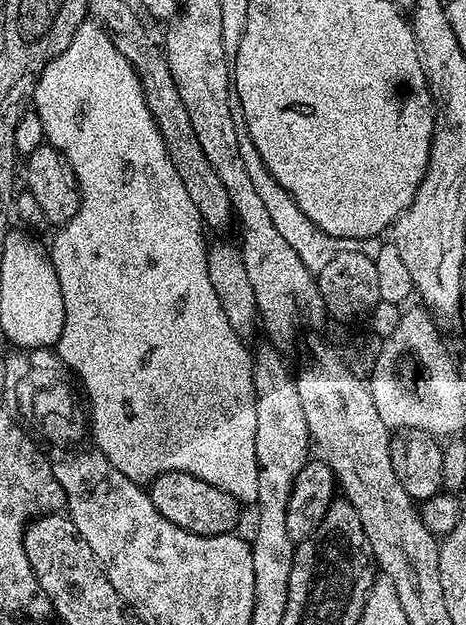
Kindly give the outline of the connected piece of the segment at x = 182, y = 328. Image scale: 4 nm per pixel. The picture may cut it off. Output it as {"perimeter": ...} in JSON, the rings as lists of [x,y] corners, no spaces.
{"perimeter":[[[85,20],[77,28],[75,35],[89,38],[91,44],[91,60],[93,60],[93,102],[95,102],[95,118],[79,118],[79,126],[71,126],[71,134],[63,134],[63,126],[47,124],[44,128],[46,145],[57,148],[71,163],[75,177],[79,179],[79,207],[77,216],[64,226],[58,227],[56,236],[49,242],[49,253],[53,260],[53,268],[57,272],[57,280],[61,282],[61,296],[65,302],[65,326],[61,328],[61,336],[57,347],[57,358],[64,362],[77,377],[83,381],[85,402],[89,407],[89,430],[95,434],[94,445],[107,457],[109,464],[117,468],[125,476],[140,484],[150,483],[152,478],[174,470],[188,470],[193,476],[208,482],[210,486],[229,492],[240,504],[255,502],[259,489],[259,465],[255,441],[257,440],[257,404],[253,392],[253,354],[246,350],[244,339],[229,328],[229,320],[221,308],[221,300],[217,300],[217,292],[213,292],[213,284],[209,284],[209,268],[207,267],[207,247],[203,242],[205,227],[197,208],[193,208],[193,200],[189,200],[189,192],[185,192],[185,184],[181,184],[181,176],[173,168],[169,160],[169,152],[165,152],[165,144],[161,140],[161,132],[157,132],[157,124],[145,104],[145,96],[141,92],[141,84],[137,72],[117,52],[113,40],[94,20]]]}

